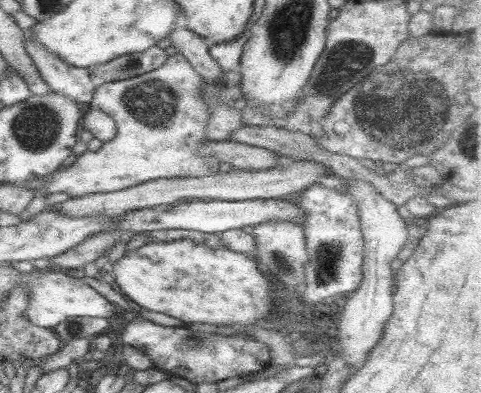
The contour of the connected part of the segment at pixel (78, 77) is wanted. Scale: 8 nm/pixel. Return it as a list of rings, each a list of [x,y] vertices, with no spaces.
[[[24,34],[24,49],[38,70],[40,77],[48,85],[50,92],[60,94],[73,102],[90,107],[93,91],[97,85],[90,71],[85,68],[73,68],[57,58],[41,45]]]

